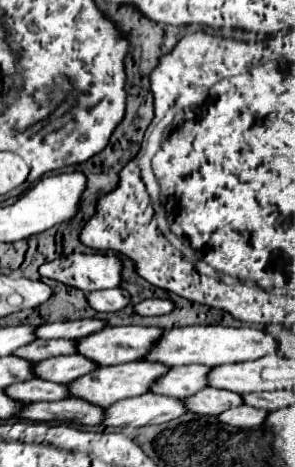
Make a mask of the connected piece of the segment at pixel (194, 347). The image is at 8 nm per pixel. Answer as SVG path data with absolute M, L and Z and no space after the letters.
M191 325L191 327L177 327L169 329L163 333L163 339L155 343L155 349L147 353L147 361L155 361L167 367L175 365L207 365L207 367L217 367L225 363L241 363L241 361L251 361L259 359L263 355L269 355L277 351L277 341L259 329L253 327L223 327L223 325Z

